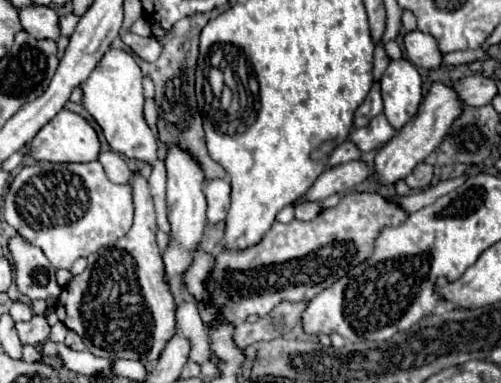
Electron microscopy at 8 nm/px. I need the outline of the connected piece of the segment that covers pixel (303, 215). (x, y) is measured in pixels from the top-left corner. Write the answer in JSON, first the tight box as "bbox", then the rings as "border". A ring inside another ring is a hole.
{"bbox":[296,201,322,221],"border":[[[304,201],[296,207],[296,219],[300,221],[312,221],[318,213],[322,211],[320,203],[312,203],[312,201]]]}

